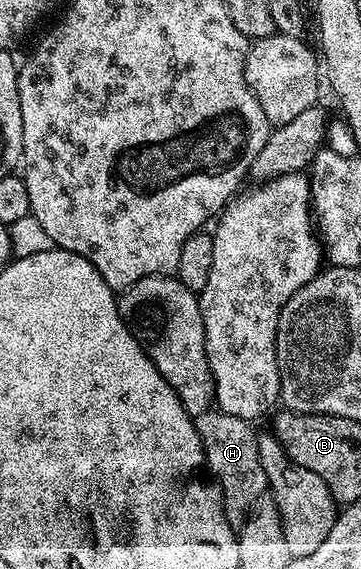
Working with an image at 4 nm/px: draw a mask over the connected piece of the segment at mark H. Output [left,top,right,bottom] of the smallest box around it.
[194,407,267,523]

